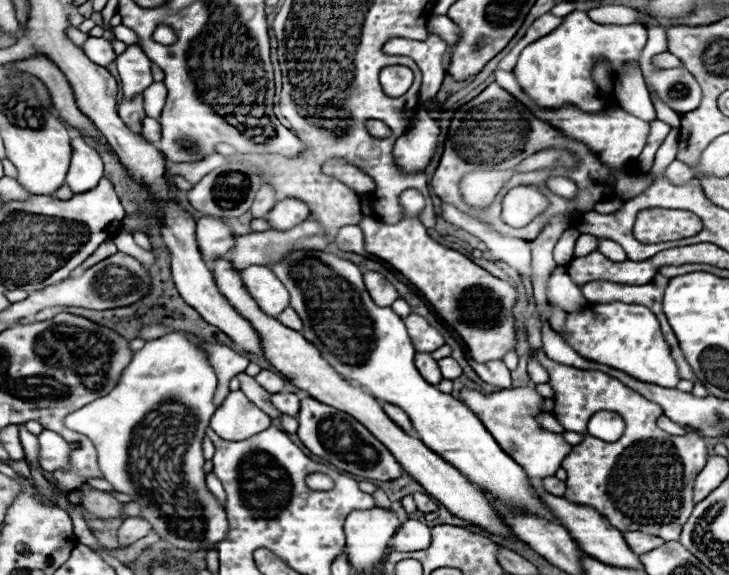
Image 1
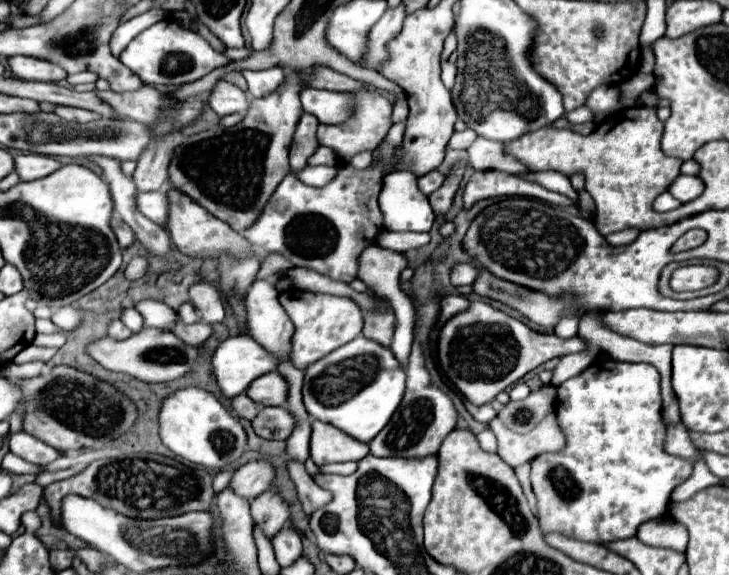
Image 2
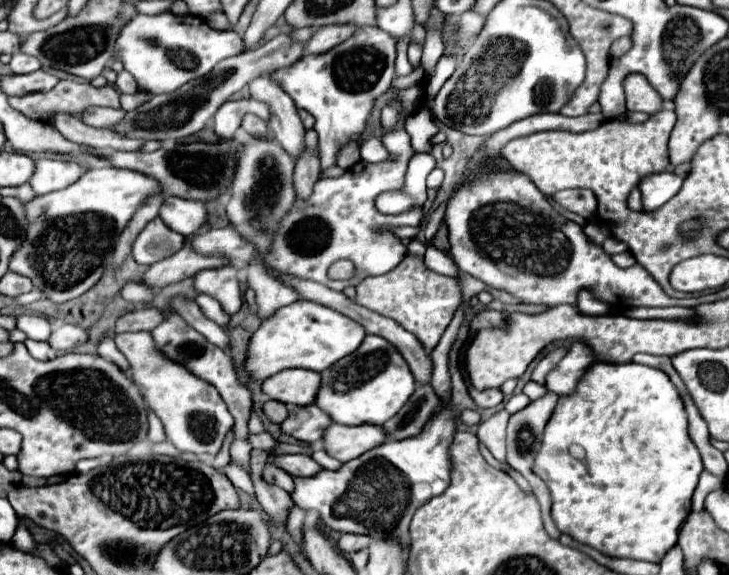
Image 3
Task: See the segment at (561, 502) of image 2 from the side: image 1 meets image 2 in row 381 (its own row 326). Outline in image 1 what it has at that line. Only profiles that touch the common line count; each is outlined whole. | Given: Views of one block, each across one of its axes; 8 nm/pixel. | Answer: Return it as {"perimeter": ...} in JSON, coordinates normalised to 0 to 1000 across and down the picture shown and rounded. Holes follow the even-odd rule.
{"perimeter":[[[807,529],[804,539],[782,543],[776,553],[776,595],[801,623],[815,623],[831,637],[842,637],[881,664],[903,664],[903,671],[927,675],[933,664],[919,605],[905,577],[905,563],[889,536],[875,529]]]}

